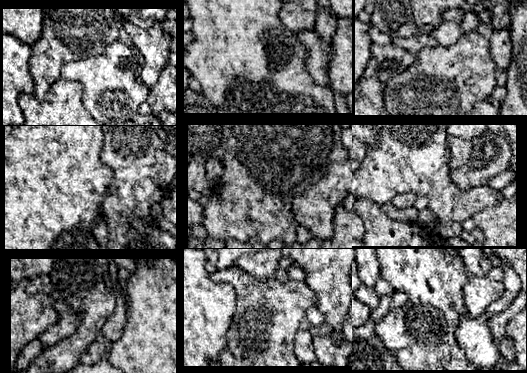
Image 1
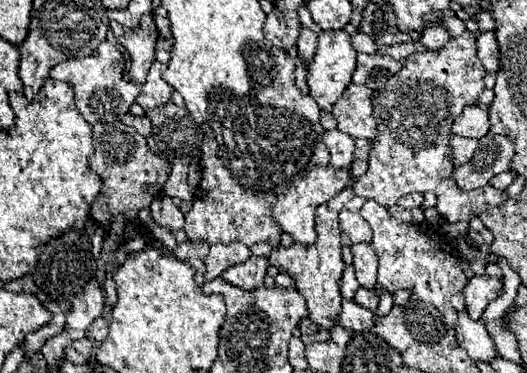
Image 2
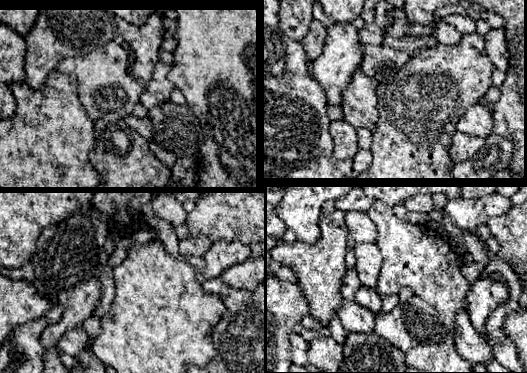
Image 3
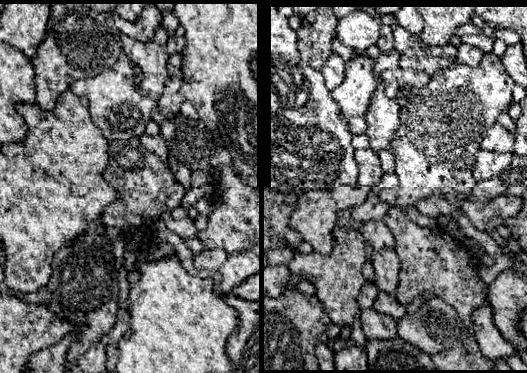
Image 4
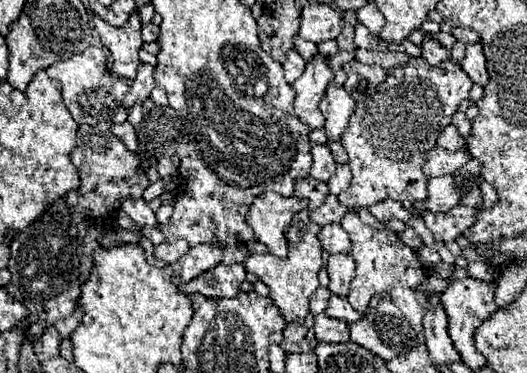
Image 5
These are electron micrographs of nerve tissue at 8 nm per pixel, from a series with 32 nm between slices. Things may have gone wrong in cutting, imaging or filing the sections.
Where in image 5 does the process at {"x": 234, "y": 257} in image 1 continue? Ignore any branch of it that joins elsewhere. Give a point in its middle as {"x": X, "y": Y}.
{"x": 200, "y": 259}

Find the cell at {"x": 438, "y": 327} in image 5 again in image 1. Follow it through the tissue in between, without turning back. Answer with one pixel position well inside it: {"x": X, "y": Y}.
{"x": 474, "y": 336}

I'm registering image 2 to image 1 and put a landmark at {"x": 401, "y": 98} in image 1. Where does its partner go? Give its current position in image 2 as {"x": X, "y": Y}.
{"x": 391, "y": 107}

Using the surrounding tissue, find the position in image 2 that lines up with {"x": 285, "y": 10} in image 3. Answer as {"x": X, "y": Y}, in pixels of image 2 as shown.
{"x": 274, "y": 23}

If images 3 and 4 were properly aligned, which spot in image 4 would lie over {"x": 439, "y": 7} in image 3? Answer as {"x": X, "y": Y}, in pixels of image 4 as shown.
{"x": 456, "y": 28}

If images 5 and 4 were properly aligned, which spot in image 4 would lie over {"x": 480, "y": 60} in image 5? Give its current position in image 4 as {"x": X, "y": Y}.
{"x": 521, "y": 59}

